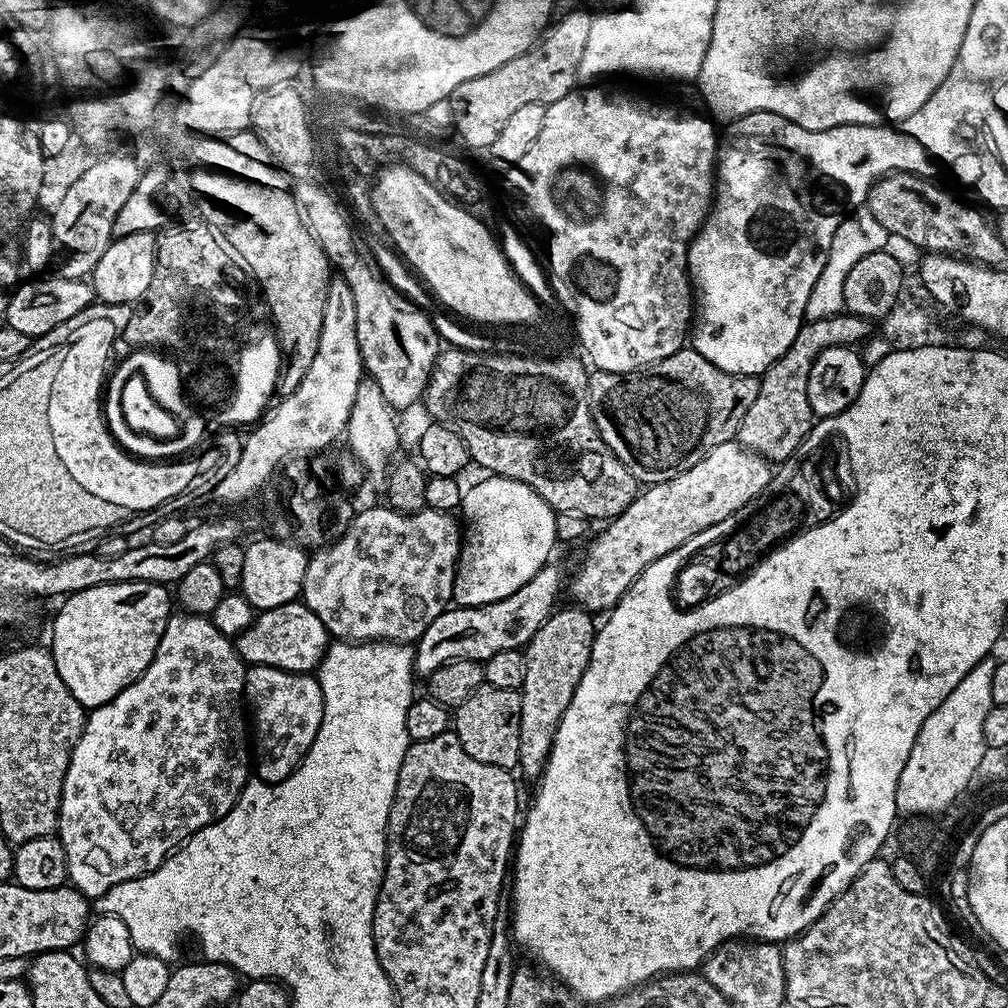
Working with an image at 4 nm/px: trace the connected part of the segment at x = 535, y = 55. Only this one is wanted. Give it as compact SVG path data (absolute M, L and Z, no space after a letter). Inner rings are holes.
M587 7L571 10L565 17L557 19L543 33L542 39L518 58L510 58L510 62L498 66L496 70L462 82L447 99L452 111L451 127L456 128L457 134L470 147L488 150L494 138L498 138L498 130L502 130L506 118L510 118L514 110L529 102L547 106L573 91L578 84L576 67L582 60L582 49L590 35L592 17L593 13Z

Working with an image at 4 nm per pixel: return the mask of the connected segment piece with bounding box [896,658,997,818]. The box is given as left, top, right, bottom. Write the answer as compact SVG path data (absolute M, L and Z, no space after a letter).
M989 658L971 668L966 678L950 690L946 702L942 702L926 722L922 722L922 730L918 730L910 758L906 758L906 766L902 766L902 774L898 778L897 813L904 815L905 812L908 818L936 814L932 812L950 807L959 798L960 791L976 776L978 762L982 762L982 754L986 751L984 723L993 706L990 682L996 665L997 661Z

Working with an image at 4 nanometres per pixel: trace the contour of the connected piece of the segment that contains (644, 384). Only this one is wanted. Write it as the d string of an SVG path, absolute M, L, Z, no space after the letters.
M691 346L679 348L670 358L662 358L639 372L597 371L590 380L591 391L601 391L600 409L594 412L601 438L628 473L644 486L666 482L702 462L710 450L735 441L746 410L758 398L759 385L760 376L735 376L718 370Z

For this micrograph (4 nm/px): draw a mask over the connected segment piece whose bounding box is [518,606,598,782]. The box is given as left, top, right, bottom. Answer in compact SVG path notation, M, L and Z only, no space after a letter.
M579 606L571 607L553 611L523 649L526 678L518 689L522 702L518 772L532 782L539 781L544 774L556 731L574 698L574 690L578 690L578 682L582 682L582 674L586 674L596 641L598 628L595 623L592 625L593 617Z

